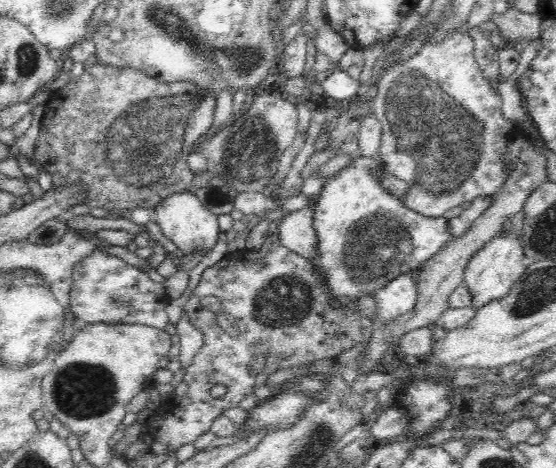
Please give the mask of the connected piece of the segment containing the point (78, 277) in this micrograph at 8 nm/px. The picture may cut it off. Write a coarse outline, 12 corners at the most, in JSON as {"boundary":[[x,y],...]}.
{"boundary":[[104,247],[73,270],[84,325],[164,329],[170,297]]}

